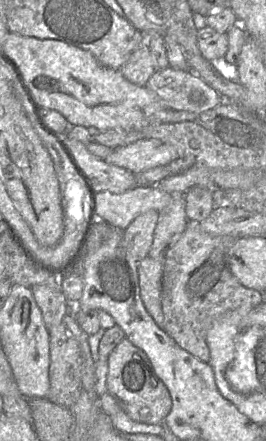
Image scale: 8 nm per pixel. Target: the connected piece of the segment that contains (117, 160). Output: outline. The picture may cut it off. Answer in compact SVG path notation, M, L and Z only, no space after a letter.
M143 139L112 149L104 160L137 174L153 167L166 165L177 156L177 149L173 145L159 139Z

